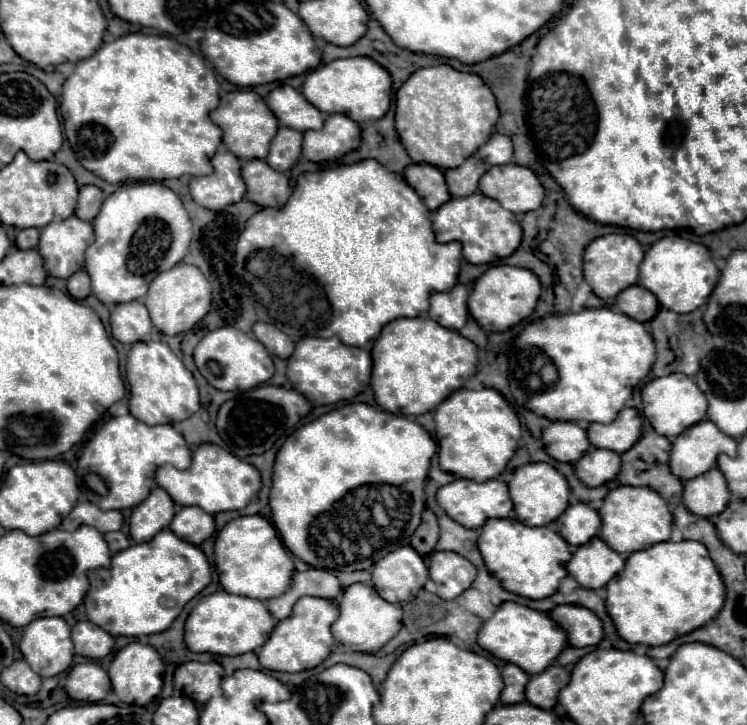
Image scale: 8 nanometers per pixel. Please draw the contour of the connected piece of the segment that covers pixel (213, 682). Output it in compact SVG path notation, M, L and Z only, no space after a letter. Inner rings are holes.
M187 662L185 670L193 676L193 682L185 686L185 694L197 704L205 704L211 696L221 696L223 668L217 662Z

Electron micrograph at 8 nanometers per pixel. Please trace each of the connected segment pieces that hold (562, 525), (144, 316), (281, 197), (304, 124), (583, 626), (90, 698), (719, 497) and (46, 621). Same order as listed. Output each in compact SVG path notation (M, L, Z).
M583 502L571 504L561 518L555 520L559 534L571 544L571 546L581 546L589 542L589 538L597 536L601 518L597 518L597 512Z
M133 300L127 304L117 304L109 318L111 334L123 344L149 342L151 340L151 318L143 302Z
M265 160L243 162L241 176L247 184L247 198L259 206L281 208L291 196L287 174L273 170Z
M279 86L271 90L267 96L267 106L281 126L289 126L301 132L321 128L323 114L313 104L305 102L303 94L291 86Z
M561 604L555 606L549 612L549 616L567 632L569 644L575 648L595 646L603 638L601 620L589 608L575 604Z
M85 662L69 670L65 690L73 700L79 702L103 702L111 686L107 672L99 664Z
M713 468L709 472L685 482L683 502L689 512L693 512L701 518L711 518L725 510L729 496L731 494L729 494L729 488L725 486L725 478L723 478L721 470Z
M37 618L21 636L19 650L41 678L65 672L73 662L73 642L63 618Z

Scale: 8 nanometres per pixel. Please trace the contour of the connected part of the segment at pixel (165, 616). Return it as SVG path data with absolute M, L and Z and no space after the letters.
M169 528L161 530L153 540L131 544L129 548L117 552L111 560L111 568L89 570L89 594L85 596L87 618L101 626L111 636L143 636L157 634L171 626L171 622L179 616L181 608L197 596L211 582L211 568L199 546L193 546L181 538L177 538Z

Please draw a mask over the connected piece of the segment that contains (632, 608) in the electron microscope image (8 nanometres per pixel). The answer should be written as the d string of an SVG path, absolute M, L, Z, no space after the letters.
M693 540L659 542L633 552L621 574L607 584L607 612L629 644L663 646L707 624L725 602L725 584L705 544Z

